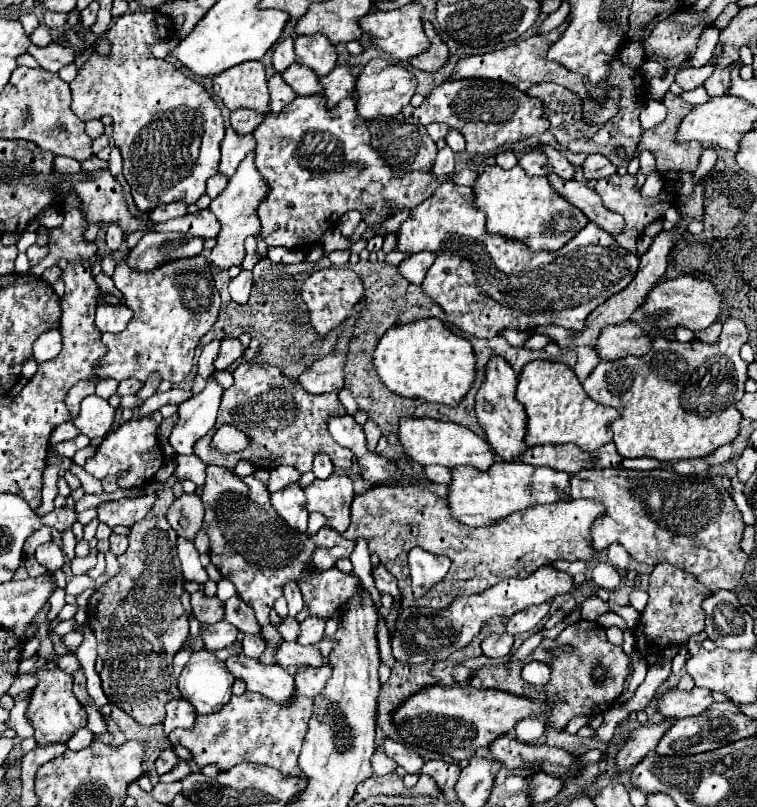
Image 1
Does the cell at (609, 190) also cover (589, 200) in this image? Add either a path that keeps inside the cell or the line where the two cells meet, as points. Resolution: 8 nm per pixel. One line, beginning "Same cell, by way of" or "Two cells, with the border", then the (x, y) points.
Two cells, with the border (593, 184), (597, 193), (601, 196), (605, 207), (622, 215), (622, 218), (625, 220), (625, 230), (621, 234), (614, 236)

